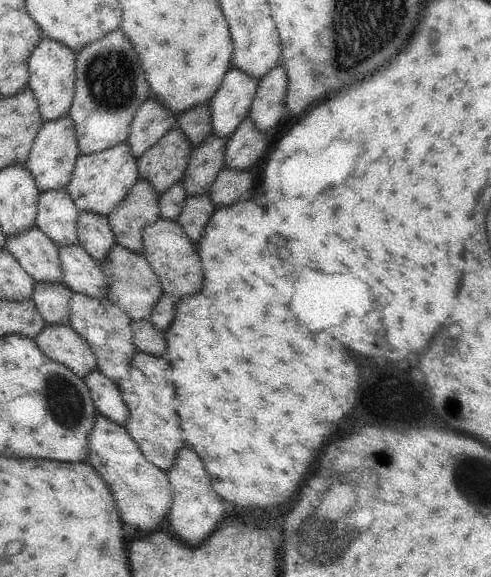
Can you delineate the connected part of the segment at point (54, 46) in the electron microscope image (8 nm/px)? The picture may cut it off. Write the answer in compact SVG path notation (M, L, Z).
M43 38L34 48L28 63L30 74L28 87L38 99L38 110L44 122L58 120L69 114L76 92L76 62L77 53L72 48L50 38Z

